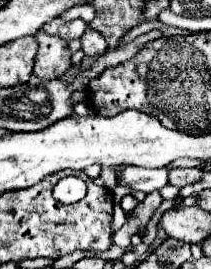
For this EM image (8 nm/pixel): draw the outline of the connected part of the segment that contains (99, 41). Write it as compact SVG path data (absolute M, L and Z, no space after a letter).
M87 26L85 34L81 36L81 44L83 44L85 56L91 56L91 54L101 54L101 52L105 52L105 48L107 48L107 42L105 42L105 38L101 36L101 32L93 30L91 26Z

